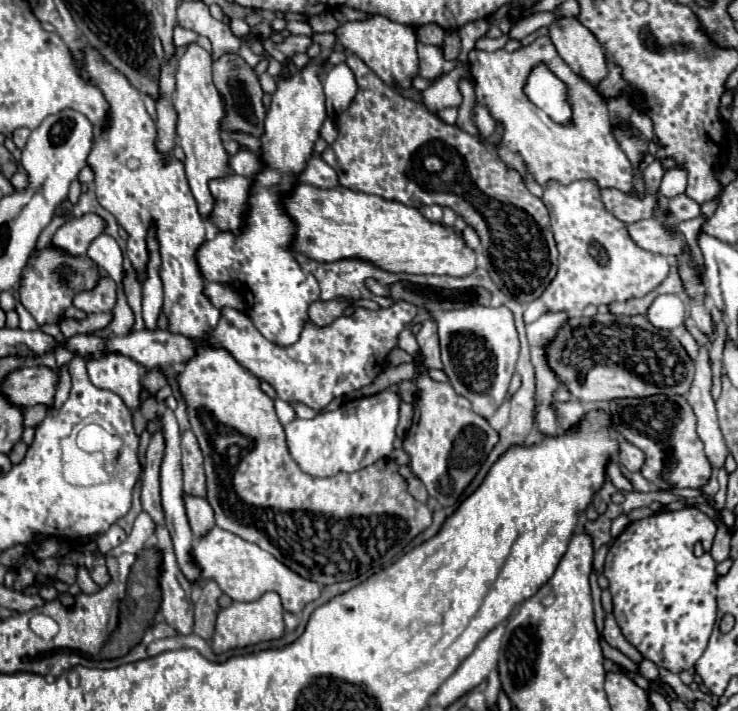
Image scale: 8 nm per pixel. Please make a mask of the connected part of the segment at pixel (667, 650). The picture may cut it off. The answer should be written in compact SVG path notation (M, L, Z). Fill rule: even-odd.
M683 508L677 512L659 512L649 518L631 522L613 542L607 552L603 574L609 580L609 592L613 596L613 616L623 630L623 636L657 666L671 672L691 670L707 648L711 630L715 626L717 612L717 574L715 560L709 550L717 534L717 524L705 512L697 508ZM701 542L703 554L697 558L693 548Z

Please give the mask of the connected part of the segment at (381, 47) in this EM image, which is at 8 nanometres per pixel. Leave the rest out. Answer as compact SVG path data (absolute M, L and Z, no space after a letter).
M373 14L367 20L341 24L335 30L335 36L343 48L357 54L385 84L401 88L411 86L411 78L417 74L417 36L411 26L403 26L385 16Z

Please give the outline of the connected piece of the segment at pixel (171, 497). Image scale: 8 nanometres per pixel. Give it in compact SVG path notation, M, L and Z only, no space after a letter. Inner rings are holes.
M163 410L161 426L163 426L163 432L165 432L165 458L163 458L163 464L161 464L161 502L163 502L163 510L165 510L165 518L167 518L167 528L169 528L171 538L173 538L177 562L179 562L185 578L189 582L195 582L199 578L199 570L193 566L191 554L189 554L191 544L193 544L193 532L189 528L189 522L187 522L187 516L185 516L185 506L183 506L183 474L181 474L181 450L179 450L179 426L177 426L177 420L175 420L171 410Z

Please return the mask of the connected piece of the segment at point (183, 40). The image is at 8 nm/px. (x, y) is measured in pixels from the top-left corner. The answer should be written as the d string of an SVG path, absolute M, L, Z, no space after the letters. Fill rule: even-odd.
M175 26L175 28L173 28L173 46L175 46L175 48L187 46L187 44L191 44L191 42L201 44L205 50L211 50L209 40L203 38L201 34L197 34L197 32L193 32L193 30L185 30L185 28L181 28L181 26Z

